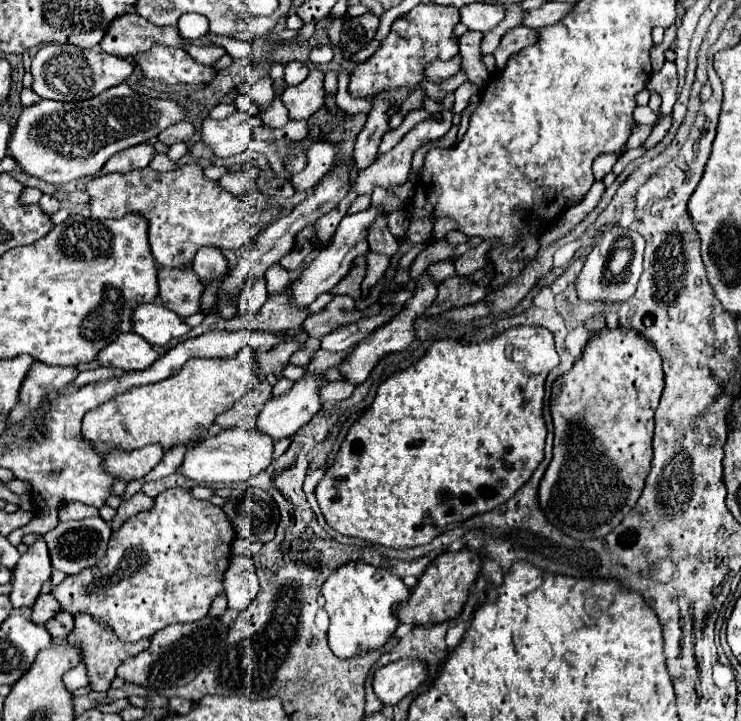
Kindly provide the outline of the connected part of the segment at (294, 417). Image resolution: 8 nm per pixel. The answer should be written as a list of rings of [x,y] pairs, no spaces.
[[[304,373],[298,381],[294,381],[294,387],[280,395],[280,397],[272,397],[270,401],[266,401],[264,409],[260,411],[256,429],[270,435],[274,441],[282,439],[282,437],[292,437],[296,431],[300,431],[304,425],[310,423],[310,419],[322,409],[322,399],[320,399],[320,389],[326,385],[328,381],[324,379],[322,373]]]

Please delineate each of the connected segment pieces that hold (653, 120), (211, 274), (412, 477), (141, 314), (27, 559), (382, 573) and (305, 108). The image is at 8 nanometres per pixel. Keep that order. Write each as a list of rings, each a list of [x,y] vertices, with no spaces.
[[[636,107],[634,117],[638,123],[644,123],[644,125],[656,125],[658,123],[658,113],[654,113],[650,107]]]
[[[200,249],[200,253],[196,255],[196,259],[192,263],[192,269],[198,275],[200,283],[204,287],[208,287],[212,281],[218,281],[222,275],[228,273],[228,263],[220,251]]]
[[[512,327],[502,335],[494,337],[492,341],[480,345],[462,345],[458,341],[436,341],[428,353],[406,371],[394,373],[388,377],[376,393],[372,407],[350,427],[334,465],[326,471],[324,479],[316,487],[316,499],[322,509],[326,523],[348,537],[358,537],[376,545],[392,547],[392,549],[412,549],[430,543],[438,535],[442,535],[448,527],[460,525],[462,521],[470,519],[472,515],[486,513],[500,503],[508,501],[534,473],[544,457],[544,441],[546,441],[546,423],[542,417],[542,401],[544,401],[544,383],[548,373],[558,367],[560,357],[554,349],[554,339],[548,329],[540,327]]]
[[[142,305],[134,313],[134,331],[150,345],[168,345],[172,339],[184,337],[190,327],[182,317],[166,309],[164,305]]]
[[[38,539],[28,551],[20,557],[14,569],[14,583],[10,601],[14,607],[34,607],[40,589],[52,575],[52,561],[48,553],[48,545],[44,539]]]
[[[358,561],[338,567],[322,585],[322,597],[326,599],[326,613],[330,615],[328,645],[336,657],[352,659],[382,649],[388,639],[394,637],[400,625],[396,611],[408,601],[410,591],[404,581],[390,571]]]
[[[312,69],[310,75],[300,85],[286,87],[286,91],[282,93],[280,99],[286,105],[290,119],[300,121],[300,119],[308,119],[310,115],[314,115],[320,109],[322,95],[324,95],[322,71]]]

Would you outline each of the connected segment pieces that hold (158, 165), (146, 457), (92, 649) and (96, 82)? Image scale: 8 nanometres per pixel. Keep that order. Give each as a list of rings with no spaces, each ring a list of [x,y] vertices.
[[[154,155],[156,159],[152,159],[152,169],[156,169],[156,171],[168,171],[168,169],[176,169],[176,163],[172,163],[166,155]]]
[[[146,445],[144,449],[136,449],[132,453],[112,453],[104,455],[104,471],[112,475],[116,481],[134,481],[142,479],[146,473],[152,471],[162,459],[164,451],[160,445]]]
[[[84,613],[74,615],[74,619],[76,619],[76,627],[74,627],[74,631],[66,637],[66,641],[72,643],[72,645],[78,645],[78,647],[82,649],[82,659],[84,659],[84,663],[86,663],[86,673],[88,673],[90,689],[92,689],[92,691],[108,691],[112,679],[116,677],[116,667],[118,667],[124,659],[136,657],[138,653],[142,653],[142,651],[148,649],[148,645],[150,645],[150,641],[136,641],[136,645],[116,641],[116,637],[112,637],[112,631],[110,631],[110,629],[104,629],[104,625],[100,625],[98,621],[92,621],[92,617],[88,617],[88,615],[84,615]]]
[[[46,45],[32,59],[30,71],[34,77],[34,85],[32,85],[34,93],[38,93],[42,99],[68,103],[68,101],[92,99],[104,93],[106,89],[124,83],[132,75],[134,67],[130,61],[116,55],[108,55],[98,47],[78,49],[74,45]]]

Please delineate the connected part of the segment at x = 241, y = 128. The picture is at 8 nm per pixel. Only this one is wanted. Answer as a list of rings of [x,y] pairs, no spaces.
[[[236,111],[230,117],[216,121],[216,119],[204,119],[202,123],[202,141],[218,155],[218,157],[230,157],[246,151],[252,143],[252,131],[262,121],[258,117],[252,117],[244,111]]]

